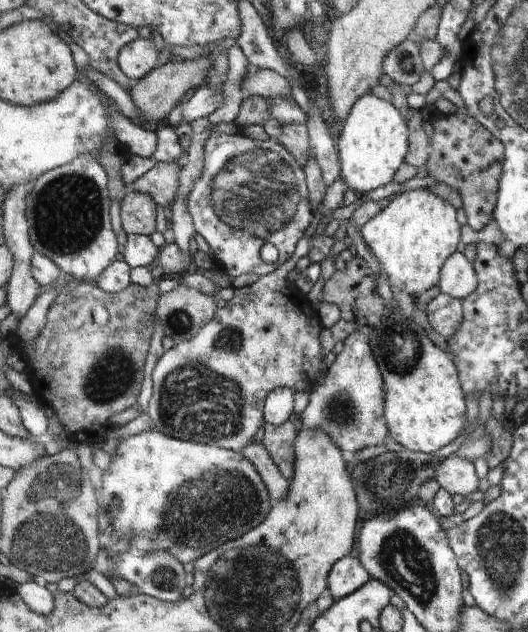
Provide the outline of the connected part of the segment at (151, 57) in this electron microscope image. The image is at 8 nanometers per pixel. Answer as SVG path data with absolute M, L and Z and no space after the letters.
M138 37L128 45L124 45L124 49L120 49L118 66L133 83L152 71L158 57L158 53L154 53L154 43L152 43L155 39Z

